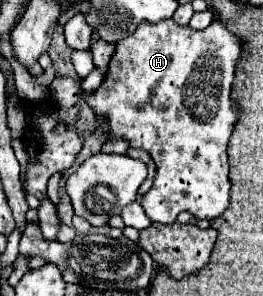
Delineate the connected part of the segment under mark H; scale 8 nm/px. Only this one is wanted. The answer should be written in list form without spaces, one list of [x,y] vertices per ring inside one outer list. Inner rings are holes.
[[[172,19],[140,23],[128,39],[116,45],[106,79],[92,93],[84,91],[84,101],[96,119],[106,121],[106,141],[124,139],[130,147],[146,149],[156,163],[156,177],[150,191],[142,197],[142,207],[152,223],[172,225],[180,211],[190,211],[196,219],[216,219],[230,197],[228,181],[228,139],[238,123],[240,109],[232,101],[234,69],[242,53],[242,43],[224,23],[214,21],[202,31],[180,27]]]

